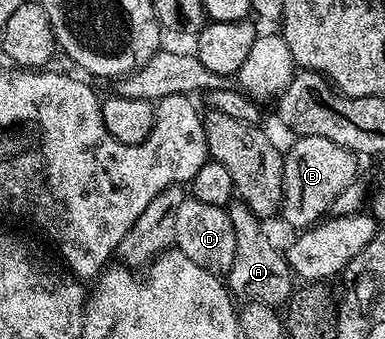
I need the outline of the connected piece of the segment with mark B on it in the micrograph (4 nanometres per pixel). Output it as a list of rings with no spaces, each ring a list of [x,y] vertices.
[[[299,136],[292,141],[289,152],[284,153],[283,198],[281,199],[280,219],[285,219],[293,230],[313,227],[332,209],[335,198],[347,190],[358,179],[356,152],[343,146],[335,146],[328,138]]]

